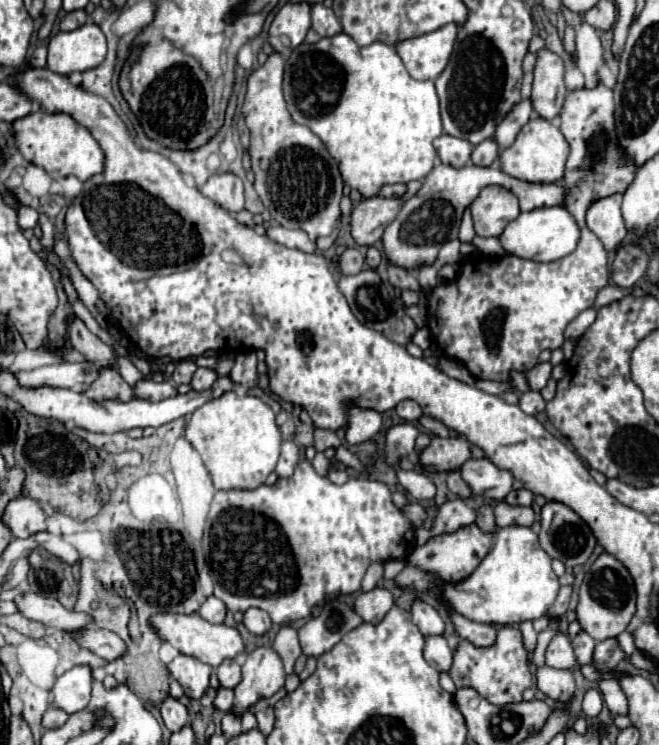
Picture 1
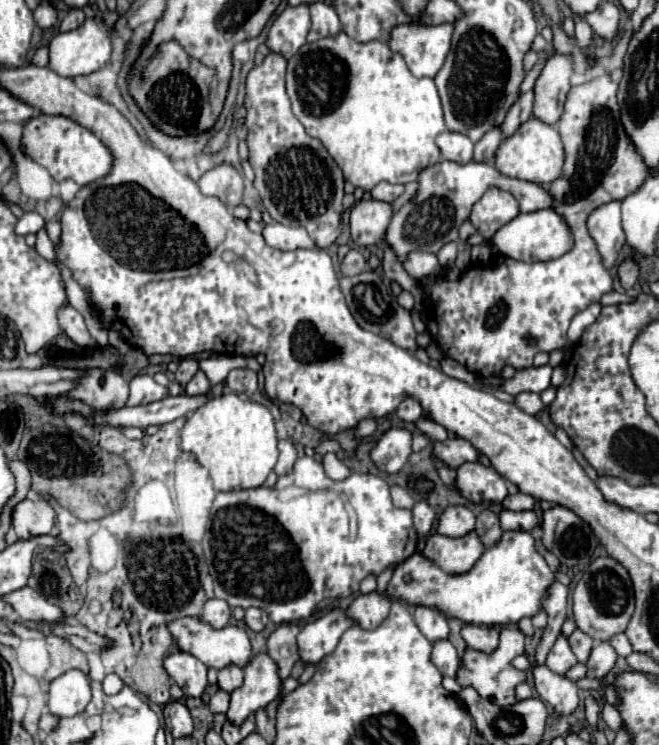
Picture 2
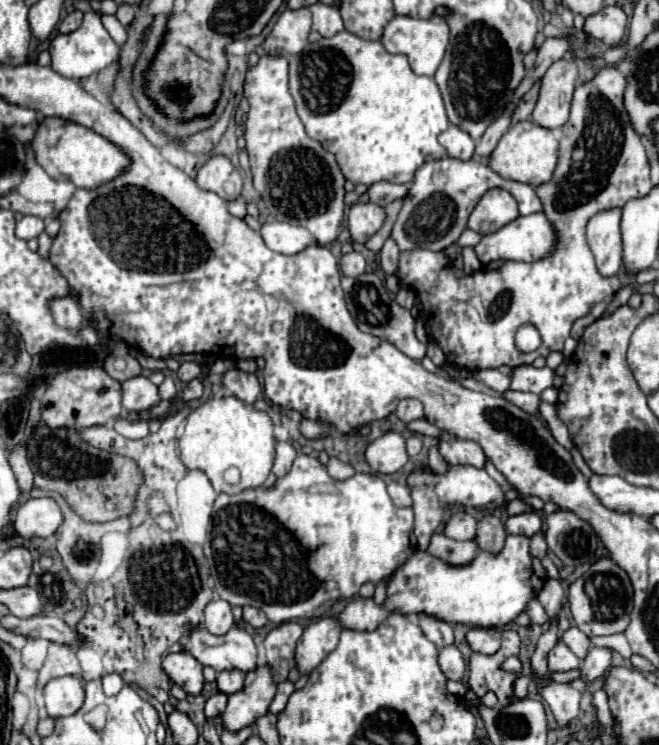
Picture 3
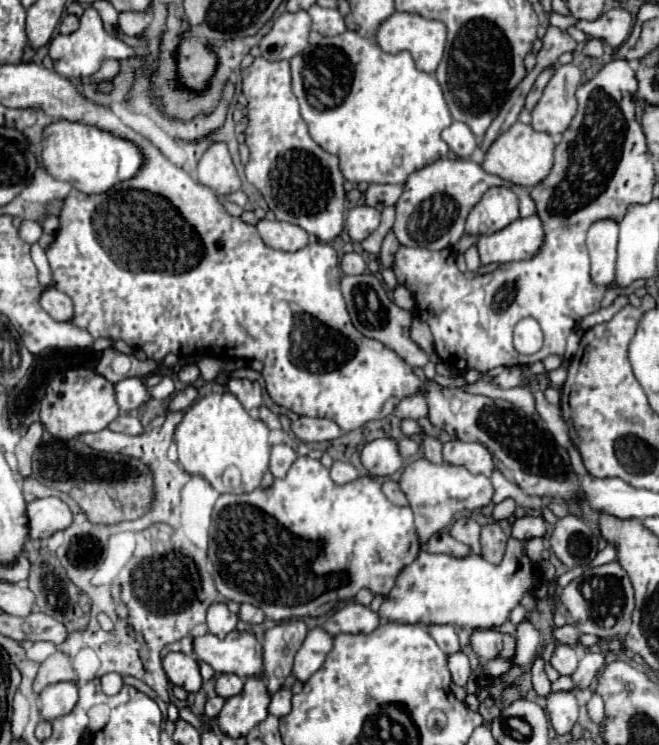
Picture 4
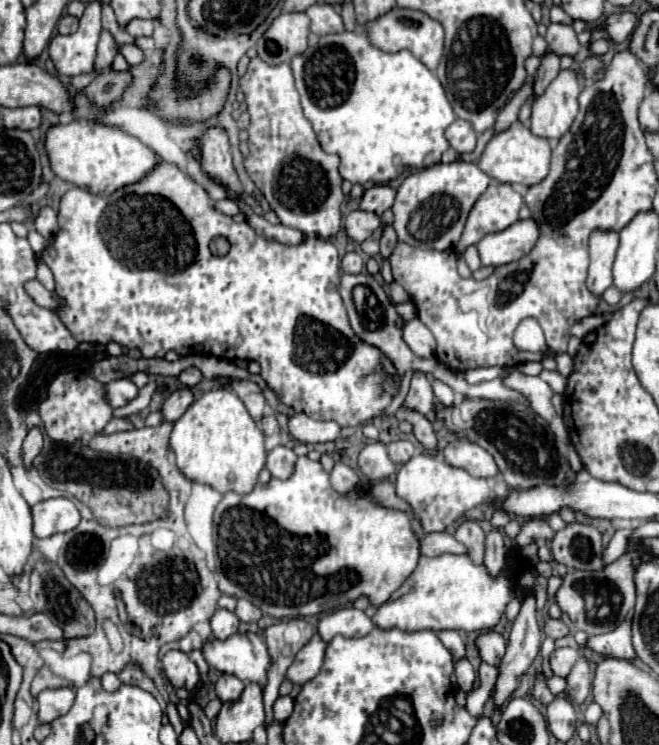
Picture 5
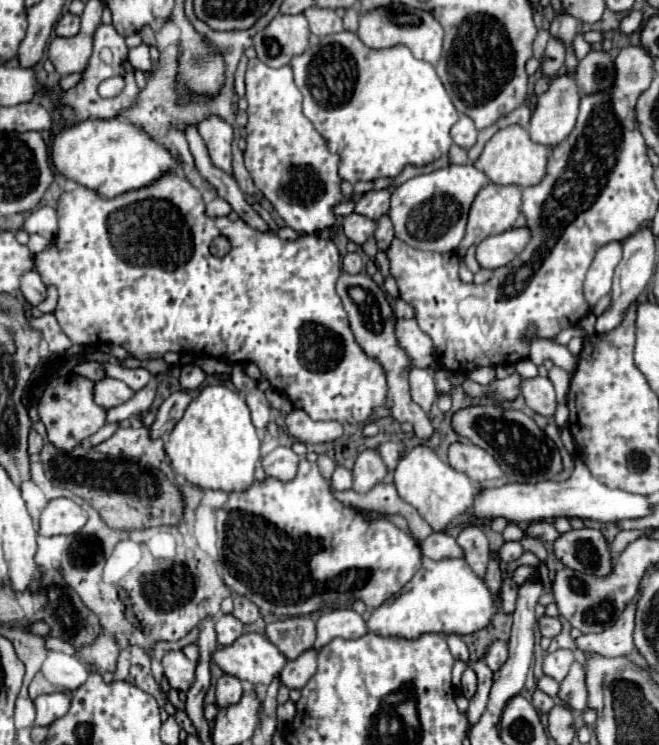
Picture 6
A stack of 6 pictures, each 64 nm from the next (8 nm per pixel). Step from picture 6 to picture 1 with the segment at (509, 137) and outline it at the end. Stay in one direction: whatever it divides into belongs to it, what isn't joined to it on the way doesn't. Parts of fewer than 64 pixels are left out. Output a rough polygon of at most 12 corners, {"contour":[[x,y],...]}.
{"contour":[[544,118],[522,128],[500,154],[506,174],[562,180],[568,142]]}

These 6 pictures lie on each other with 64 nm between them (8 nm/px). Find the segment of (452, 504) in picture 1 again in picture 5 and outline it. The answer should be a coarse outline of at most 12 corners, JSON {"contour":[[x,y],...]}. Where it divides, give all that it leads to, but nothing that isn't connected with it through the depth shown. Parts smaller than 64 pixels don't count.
{"contour":[[464,520],[454,538],[476,564],[484,558],[484,530]]}

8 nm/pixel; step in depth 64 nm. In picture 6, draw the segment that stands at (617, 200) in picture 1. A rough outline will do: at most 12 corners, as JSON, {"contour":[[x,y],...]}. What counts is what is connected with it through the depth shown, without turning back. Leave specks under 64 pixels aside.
{"contour":[[620,242],[596,250],[584,280],[590,310],[610,294],[620,252]]}

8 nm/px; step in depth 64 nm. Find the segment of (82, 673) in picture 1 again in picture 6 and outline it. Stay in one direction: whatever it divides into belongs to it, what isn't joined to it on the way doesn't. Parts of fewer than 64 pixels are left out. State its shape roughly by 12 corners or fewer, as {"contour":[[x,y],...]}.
{"contour":[[40,694],[36,726],[50,726],[70,708],[70,694]]}

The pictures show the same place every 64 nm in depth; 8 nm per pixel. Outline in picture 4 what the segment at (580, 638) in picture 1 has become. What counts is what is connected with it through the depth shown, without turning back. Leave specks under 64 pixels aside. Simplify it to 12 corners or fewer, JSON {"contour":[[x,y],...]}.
{"contour":[[574,626],[554,628],[556,642],[580,648],[580,632]]}

